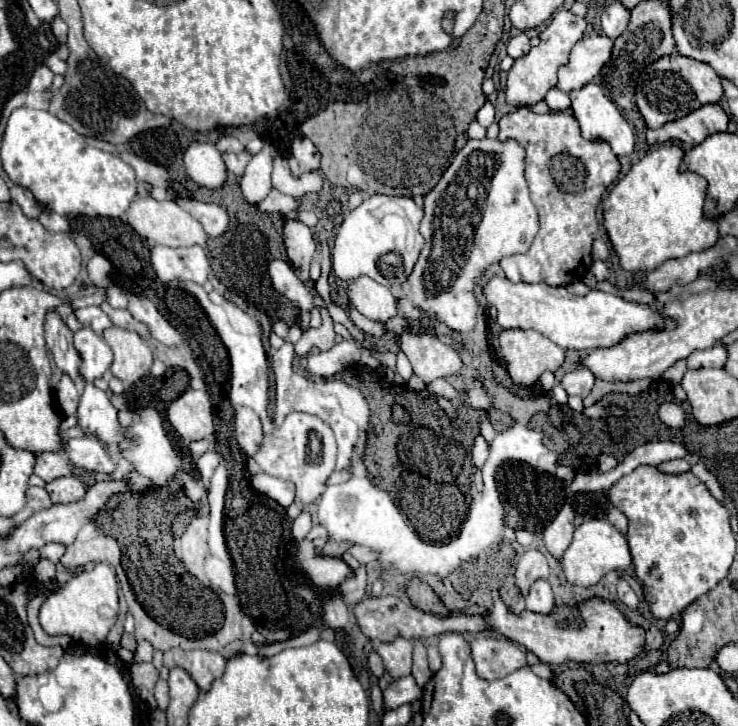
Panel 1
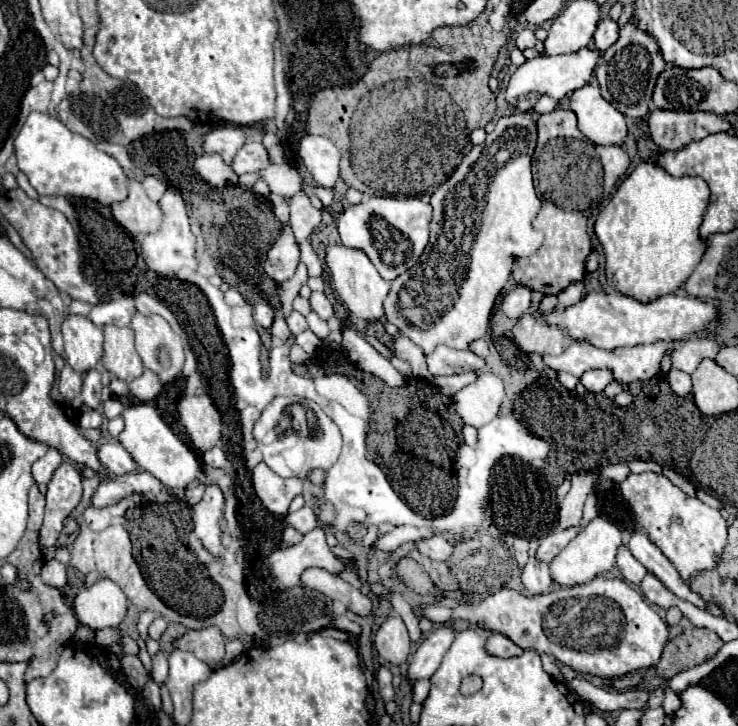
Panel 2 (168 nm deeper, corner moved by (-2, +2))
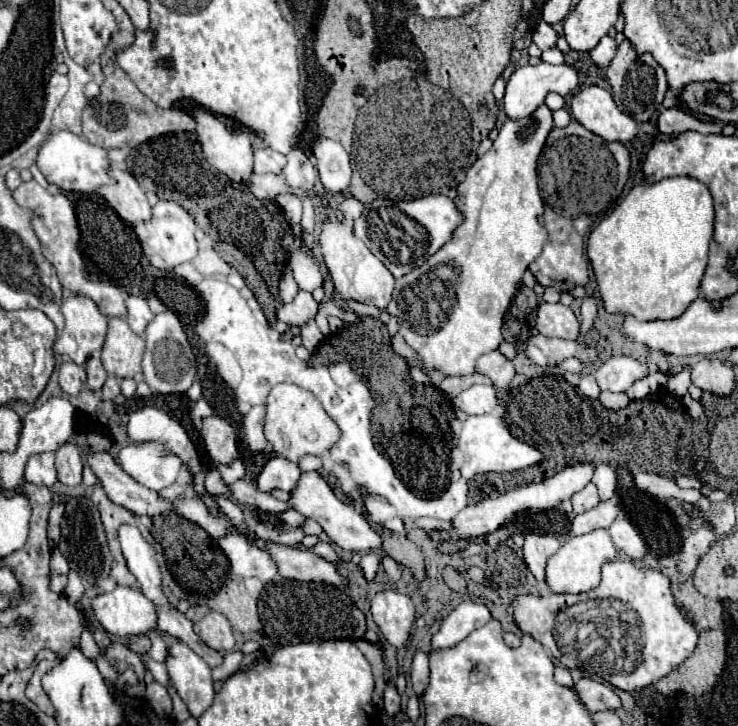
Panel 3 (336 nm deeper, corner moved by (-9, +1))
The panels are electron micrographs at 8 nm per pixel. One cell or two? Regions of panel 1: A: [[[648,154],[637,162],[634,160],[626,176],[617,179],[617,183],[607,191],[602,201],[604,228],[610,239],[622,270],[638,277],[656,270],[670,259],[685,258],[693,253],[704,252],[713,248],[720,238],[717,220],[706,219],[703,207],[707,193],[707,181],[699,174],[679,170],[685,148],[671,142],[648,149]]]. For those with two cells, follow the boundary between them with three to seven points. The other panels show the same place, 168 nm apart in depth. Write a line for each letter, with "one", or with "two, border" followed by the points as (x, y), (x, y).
A: one

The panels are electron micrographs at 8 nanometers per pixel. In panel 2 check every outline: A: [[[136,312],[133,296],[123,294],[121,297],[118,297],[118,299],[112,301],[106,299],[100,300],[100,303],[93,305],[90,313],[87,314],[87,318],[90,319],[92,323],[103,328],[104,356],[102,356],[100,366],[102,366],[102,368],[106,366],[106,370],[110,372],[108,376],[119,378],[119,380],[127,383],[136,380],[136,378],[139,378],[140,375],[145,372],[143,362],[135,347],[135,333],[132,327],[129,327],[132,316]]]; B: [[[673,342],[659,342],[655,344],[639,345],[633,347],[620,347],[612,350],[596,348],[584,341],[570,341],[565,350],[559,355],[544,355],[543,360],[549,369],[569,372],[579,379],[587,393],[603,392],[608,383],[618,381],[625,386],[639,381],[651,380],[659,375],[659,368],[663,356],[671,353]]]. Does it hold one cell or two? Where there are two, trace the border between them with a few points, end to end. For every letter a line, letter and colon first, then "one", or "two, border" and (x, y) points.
A: two, border (103, 327), (106, 323), (128, 327)
B: two, border (579, 379), (588, 369), (605, 368), (615, 380)

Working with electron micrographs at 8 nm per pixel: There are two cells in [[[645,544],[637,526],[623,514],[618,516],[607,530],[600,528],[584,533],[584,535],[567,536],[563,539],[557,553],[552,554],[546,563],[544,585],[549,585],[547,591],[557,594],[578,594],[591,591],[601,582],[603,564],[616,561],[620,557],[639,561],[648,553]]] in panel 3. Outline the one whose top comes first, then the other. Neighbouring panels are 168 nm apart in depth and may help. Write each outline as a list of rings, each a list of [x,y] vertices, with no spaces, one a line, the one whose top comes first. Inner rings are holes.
[[[623,514],[618,516],[606,531],[609,532],[621,557],[639,561],[648,553],[639,529],[628,516]]]
[[[600,528],[579,536],[567,536],[563,539],[557,553],[549,557],[545,570],[547,591],[557,594],[586,593],[595,589],[601,582],[601,567],[603,564],[616,561],[621,554],[615,548],[611,536],[606,529]]]

